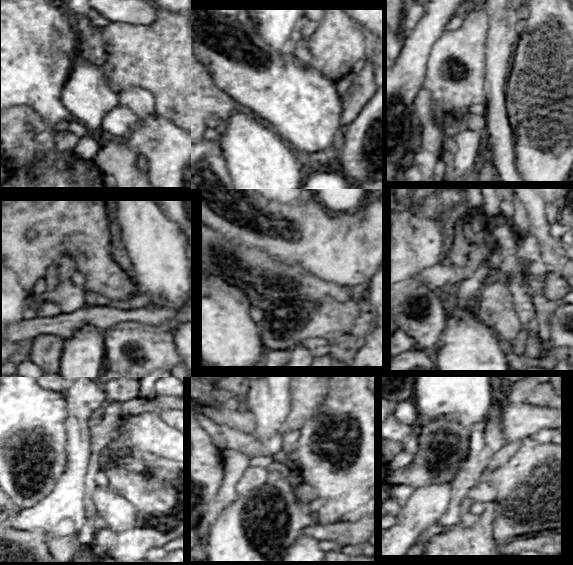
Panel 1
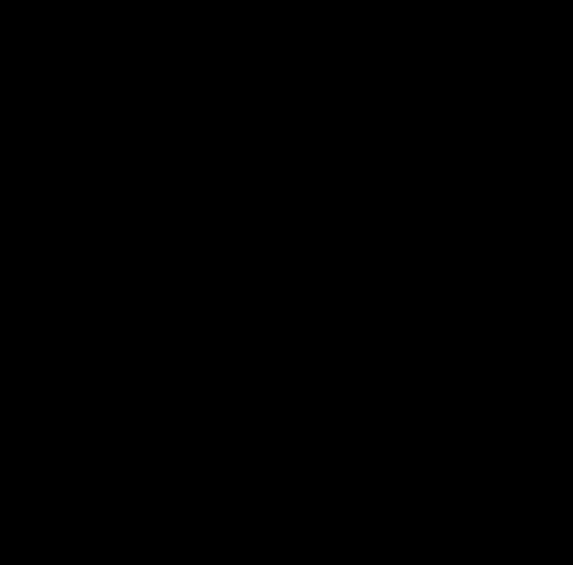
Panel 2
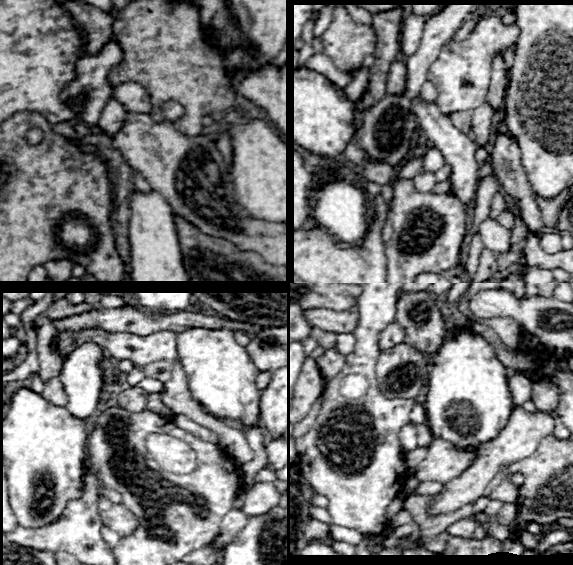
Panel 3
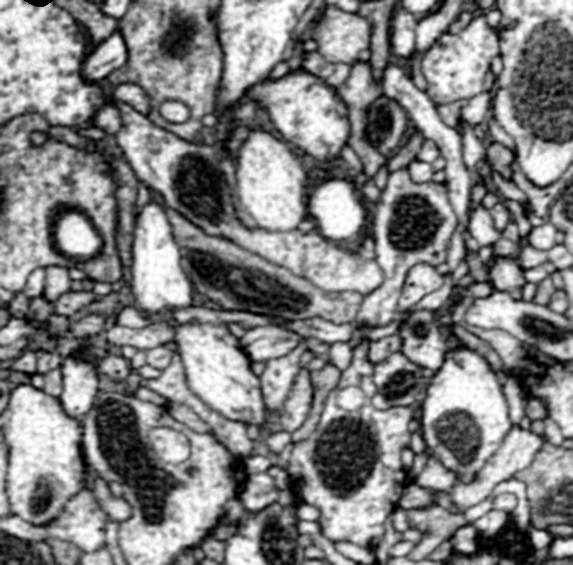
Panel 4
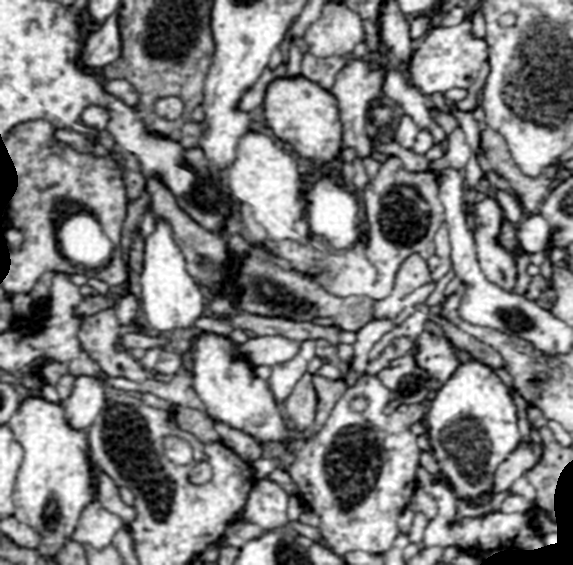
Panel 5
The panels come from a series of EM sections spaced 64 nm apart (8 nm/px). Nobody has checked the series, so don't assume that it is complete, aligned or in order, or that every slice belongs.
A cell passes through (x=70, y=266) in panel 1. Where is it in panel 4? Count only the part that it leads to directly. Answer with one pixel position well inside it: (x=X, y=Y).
(x=58, y=282)

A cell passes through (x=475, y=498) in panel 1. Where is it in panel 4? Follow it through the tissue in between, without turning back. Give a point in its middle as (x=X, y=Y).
(x=506, y=503)

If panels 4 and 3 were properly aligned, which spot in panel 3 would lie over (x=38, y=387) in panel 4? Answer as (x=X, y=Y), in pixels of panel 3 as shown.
(x=40, y=397)

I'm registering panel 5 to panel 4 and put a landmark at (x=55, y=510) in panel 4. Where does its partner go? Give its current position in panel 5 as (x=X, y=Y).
(x=64, y=514)

